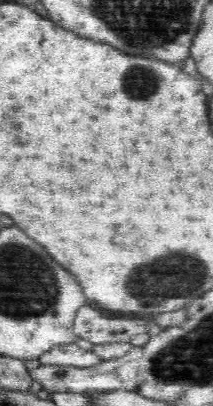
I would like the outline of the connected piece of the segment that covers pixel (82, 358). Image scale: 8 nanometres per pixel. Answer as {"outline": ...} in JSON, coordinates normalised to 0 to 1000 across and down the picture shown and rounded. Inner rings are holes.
{"outline":[[[362,847],[263,852],[225,872],[183,882],[197,899],[329,899],[371,909],[437,904],[484,887],[432,865],[394,865]]]}

